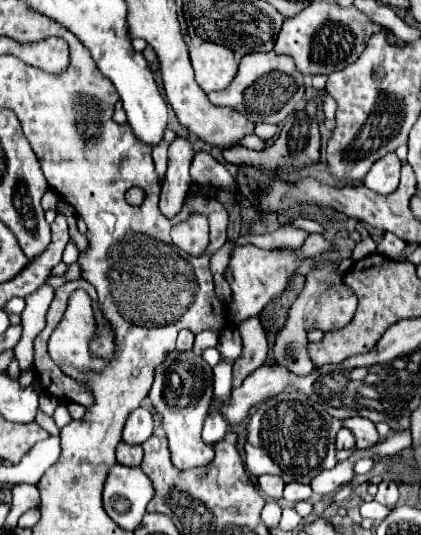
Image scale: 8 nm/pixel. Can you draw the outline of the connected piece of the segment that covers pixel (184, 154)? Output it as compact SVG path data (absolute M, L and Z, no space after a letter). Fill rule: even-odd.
M175 139L169 145L169 167L159 197L159 209L167 219L173 219L183 207L191 183L189 177L191 159L193 159L193 151L187 139Z

